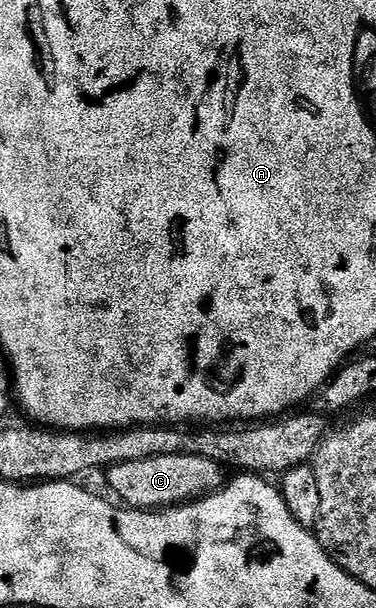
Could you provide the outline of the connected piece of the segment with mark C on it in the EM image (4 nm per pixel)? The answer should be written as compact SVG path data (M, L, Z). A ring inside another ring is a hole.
M179 455L173 457L147 457L143 461L117 463L108 468L109 487L118 495L126 508L138 511L156 511L167 507L180 507L194 499L213 495L223 485L222 464L207 461L207 457Z

